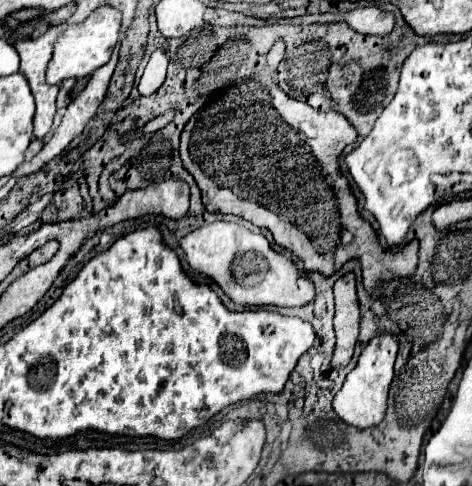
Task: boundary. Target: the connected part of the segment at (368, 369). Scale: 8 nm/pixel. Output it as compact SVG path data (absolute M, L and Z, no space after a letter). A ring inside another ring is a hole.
M377 334L359 354L357 366L347 374L343 388L333 398L333 410L335 414L353 428L369 428L377 426L387 410L387 392L389 384L393 380L393 364L397 356L397 338L391 334Z

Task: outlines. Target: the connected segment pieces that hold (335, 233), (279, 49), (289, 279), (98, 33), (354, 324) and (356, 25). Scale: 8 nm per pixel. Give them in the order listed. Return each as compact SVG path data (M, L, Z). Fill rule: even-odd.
M267 70L231 86L233 88L219 92L209 102L209 108L197 112L181 132L183 168L195 178L203 196L203 206L209 212L237 214L259 228L267 228L279 246L293 252L305 264L307 272L321 272L323 276L331 276L345 262L357 258L363 270L363 286L369 294L377 290L383 280L413 276L417 270L419 242L409 242L401 252L385 252L379 246L373 228L357 214L357 200L351 194L347 178L339 172L339 154L357 138L357 132L349 120L337 112L321 114L309 104L285 96L285 92L281 92L271 80ZM347 222L355 222L355 234L345 252L345 248L339 250L339 244L341 230Z
M277 42L271 50L269 50L269 56L267 56L267 62L269 62L269 68L277 68L277 64L283 60L283 54L285 54L285 44L283 42Z
M235 222L205 224L179 240L189 268L211 278L239 306L305 306L313 300L313 282L291 260L271 250L267 238Z
M101 4L97 10L91 12L91 16L79 24L71 24L55 42L53 58L47 66L47 82L49 84L61 84L67 78L85 78L91 76L97 68L101 68L113 48L119 42L119 28L121 28L121 12L109 4Z
M347 274L341 276L335 286L335 334L337 334L337 342L335 342L335 352L331 358L331 366L339 368L339 366L347 366L353 350L355 350L355 342L357 342L357 334L359 334L359 302L357 302L357 292L355 292L355 276Z
M363 6L351 12L335 12L326 14L304 15L292 20L298 24L331 24L345 22L349 28L361 34L389 34L393 30L393 14L383 12L377 6Z

